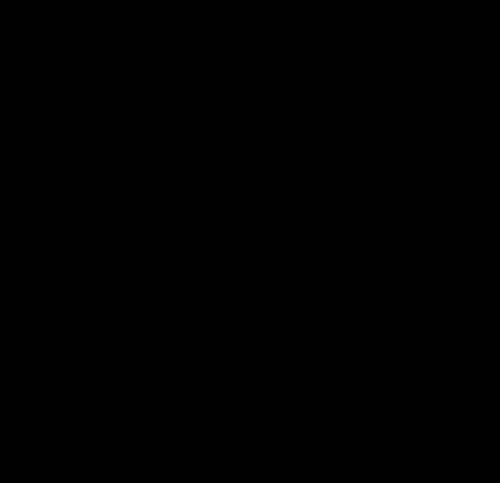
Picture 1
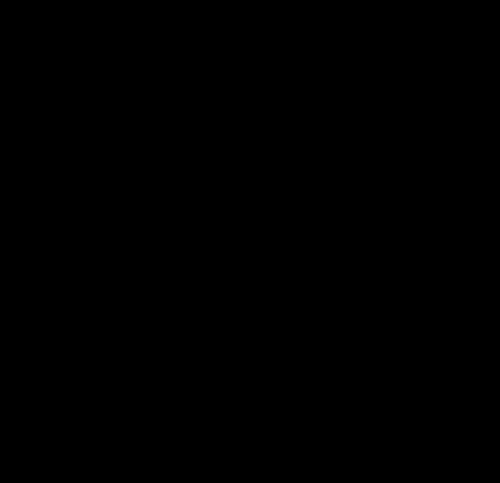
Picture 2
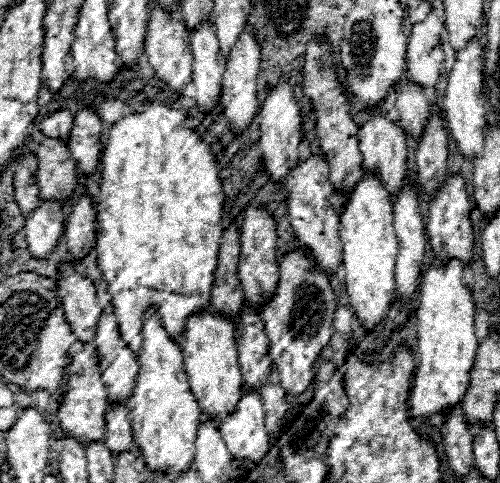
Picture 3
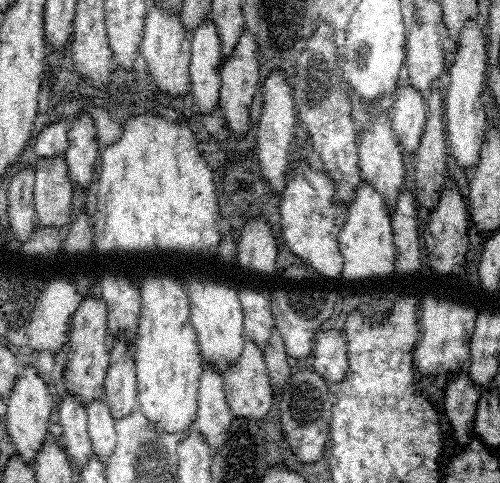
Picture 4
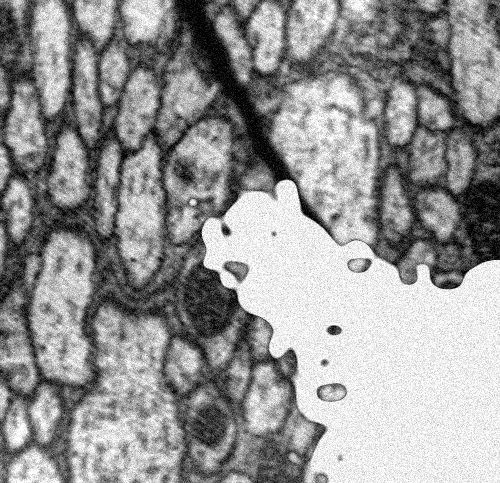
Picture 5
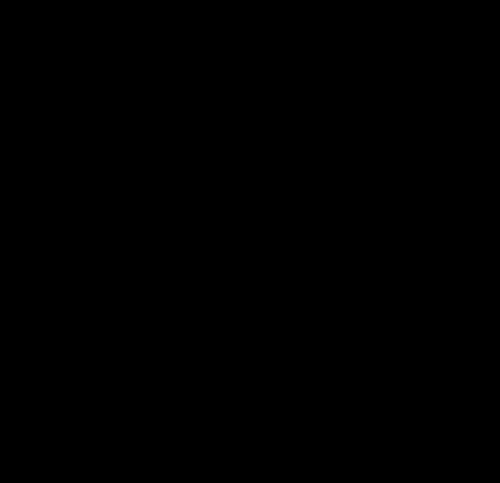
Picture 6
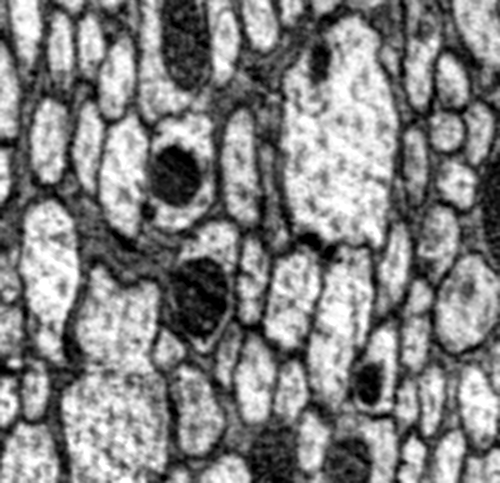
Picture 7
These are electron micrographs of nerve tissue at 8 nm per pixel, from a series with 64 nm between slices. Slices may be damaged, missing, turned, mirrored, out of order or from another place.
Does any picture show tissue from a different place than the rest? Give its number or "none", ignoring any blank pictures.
none

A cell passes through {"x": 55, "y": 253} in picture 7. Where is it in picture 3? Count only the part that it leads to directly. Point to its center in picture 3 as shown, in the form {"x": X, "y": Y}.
{"x": 447, "y": 350}

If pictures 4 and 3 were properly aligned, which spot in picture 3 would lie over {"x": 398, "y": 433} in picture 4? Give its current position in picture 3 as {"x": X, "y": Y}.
{"x": 396, "y": 455}

